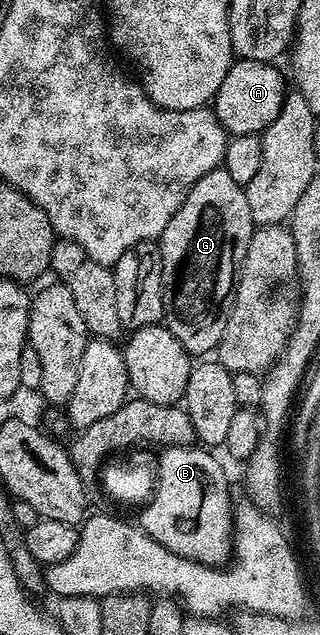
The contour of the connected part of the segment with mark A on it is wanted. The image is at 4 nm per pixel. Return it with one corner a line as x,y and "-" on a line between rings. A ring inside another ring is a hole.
232,60
225,79
221,79
221,87
213,98
213,111
231,137
241,135
261,135
277,119
287,98
289,85
283,82
279,74
278,64
270,61

